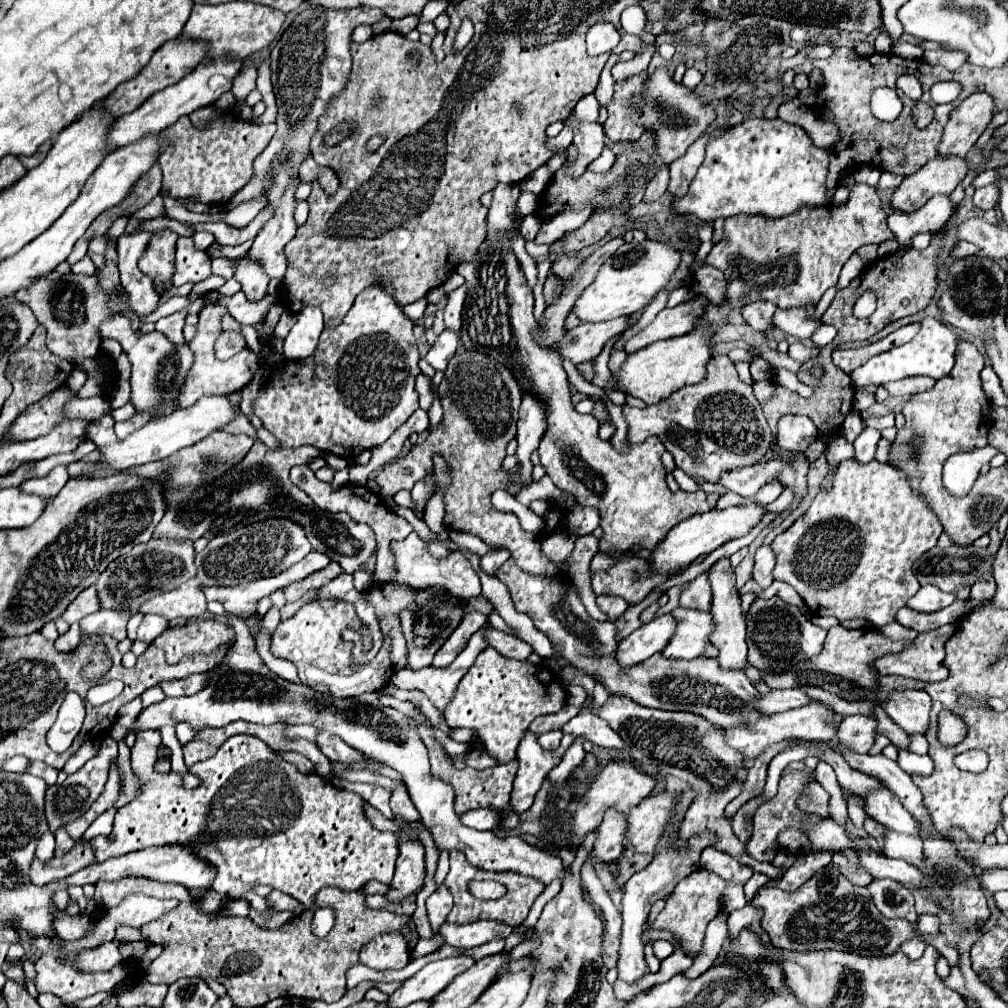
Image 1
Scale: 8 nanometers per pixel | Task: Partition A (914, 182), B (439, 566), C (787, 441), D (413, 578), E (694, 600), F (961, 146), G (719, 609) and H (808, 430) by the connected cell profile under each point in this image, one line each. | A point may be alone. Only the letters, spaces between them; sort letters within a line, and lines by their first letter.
A
B D
C H
E
F
G

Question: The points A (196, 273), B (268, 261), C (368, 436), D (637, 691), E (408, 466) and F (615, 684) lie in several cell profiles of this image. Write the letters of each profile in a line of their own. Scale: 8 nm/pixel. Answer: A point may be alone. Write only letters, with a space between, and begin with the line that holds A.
A
B
C
D F
E

